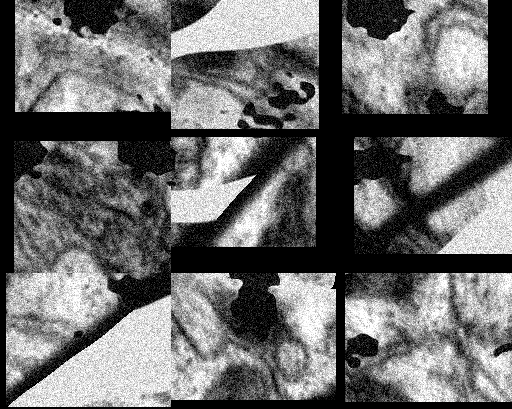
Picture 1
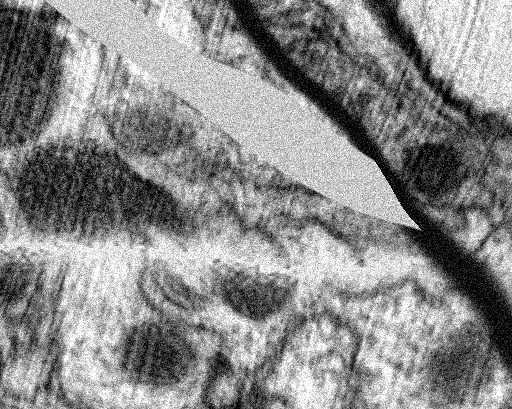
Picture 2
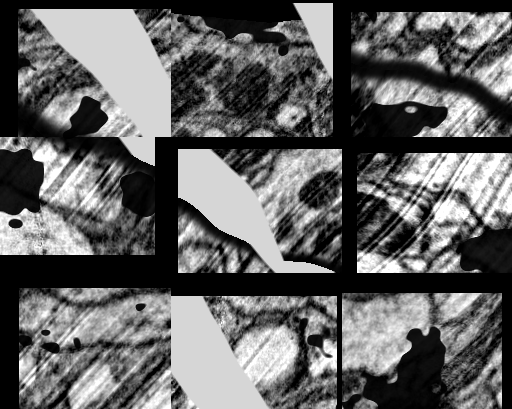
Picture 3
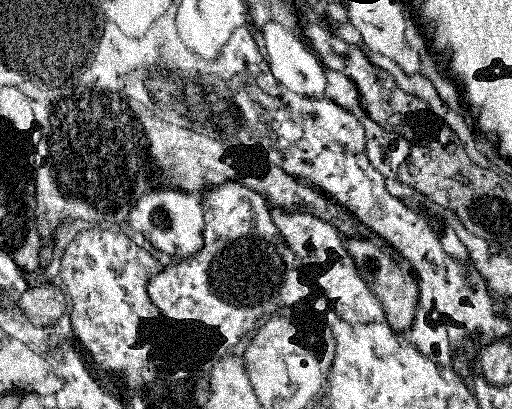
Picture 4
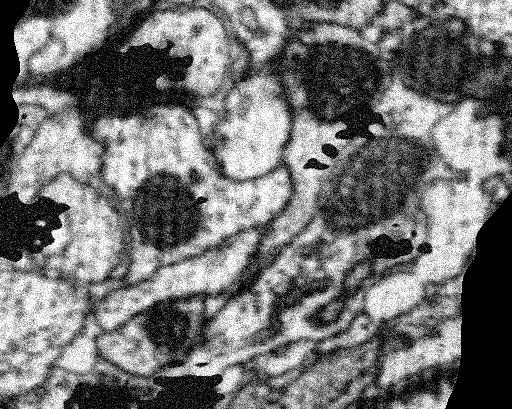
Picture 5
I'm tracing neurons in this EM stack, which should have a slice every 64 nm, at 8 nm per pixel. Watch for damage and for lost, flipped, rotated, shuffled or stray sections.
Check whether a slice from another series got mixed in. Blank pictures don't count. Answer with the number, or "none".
3

